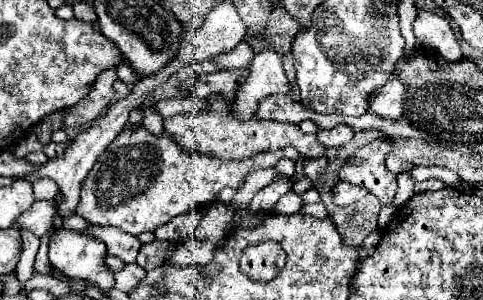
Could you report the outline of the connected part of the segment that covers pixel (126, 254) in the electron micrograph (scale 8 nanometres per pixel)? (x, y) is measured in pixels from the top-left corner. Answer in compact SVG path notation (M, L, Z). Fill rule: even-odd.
M91 224L91 226L87 226L83 230L83 234L101 240L107 246L109 254L121 258L123 262L135 262L137 252L141 248L141 242L135 236L131 236L131 234L127 234L127 232L119 230L119 228L113 228L113 226Z

